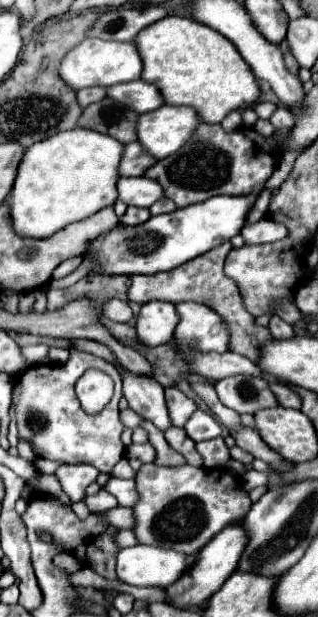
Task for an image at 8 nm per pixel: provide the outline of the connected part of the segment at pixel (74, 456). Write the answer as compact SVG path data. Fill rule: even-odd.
M71 351L71 357L65 365L31 365L23 377L19 379L21 397L17 403L17 427L19 437L31 441L33 451L45 459L61 461L61 463L87 463L99 469L101 473L111 475L115 463L125 455L125 445L121 441L121 433L125 425L119 419L119 399L121 391L121 375L117 369L91 353ZM87 369L99 369L107 373L115 381L115 395L111 403L99 415L87 415L79 399L75 395L75 383Z

